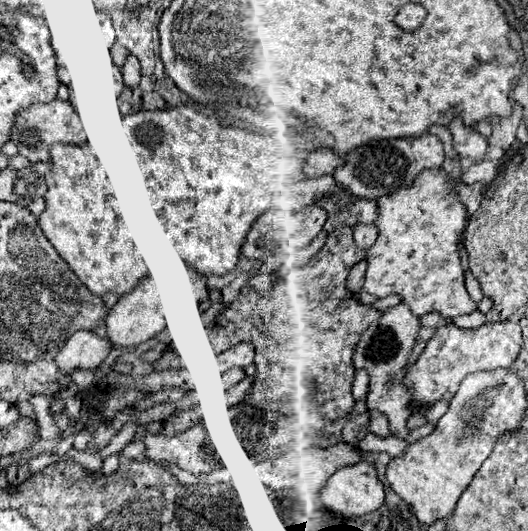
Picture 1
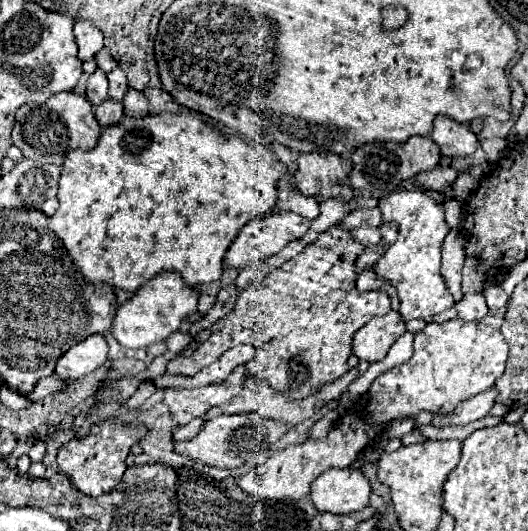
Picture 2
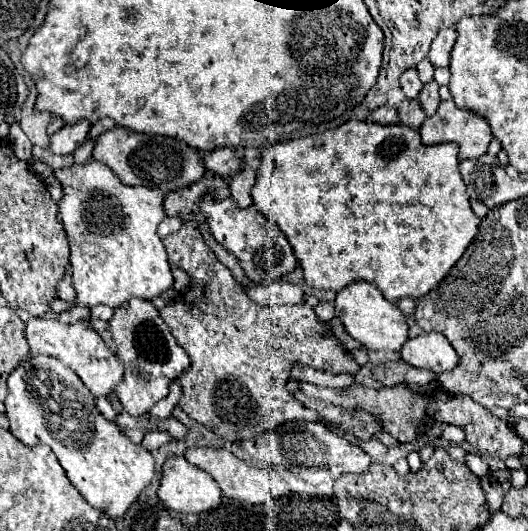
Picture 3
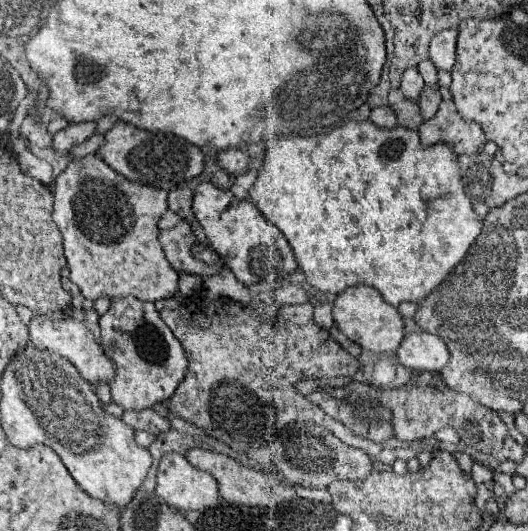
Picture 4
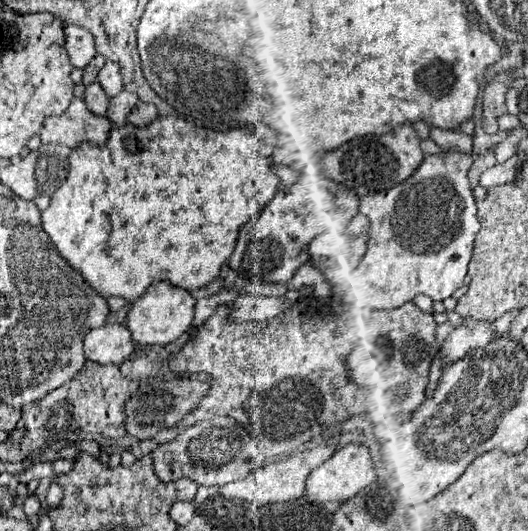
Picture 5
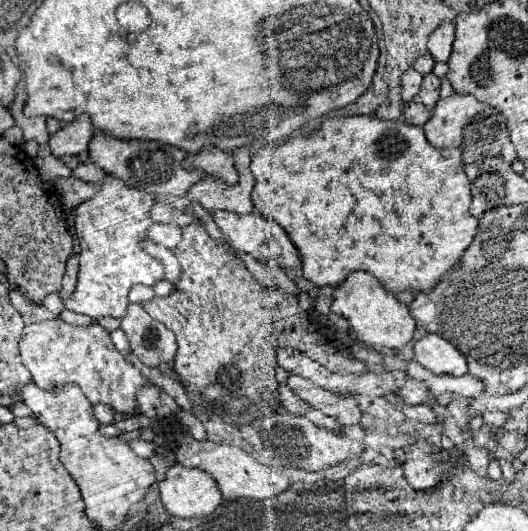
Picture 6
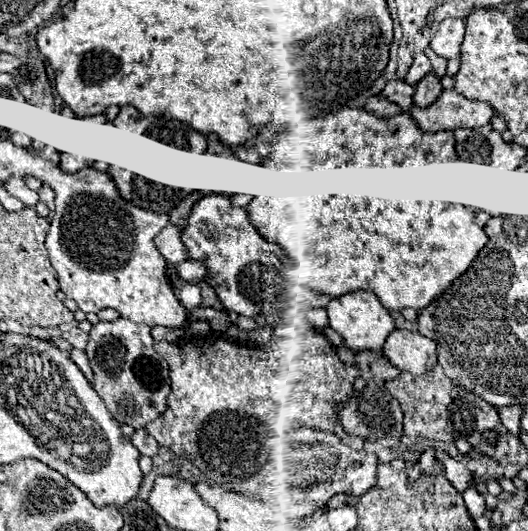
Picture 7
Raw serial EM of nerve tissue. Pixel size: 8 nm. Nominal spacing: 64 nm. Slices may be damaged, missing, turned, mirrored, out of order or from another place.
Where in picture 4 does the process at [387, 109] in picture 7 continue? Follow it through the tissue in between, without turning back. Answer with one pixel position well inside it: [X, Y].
[383, 116]

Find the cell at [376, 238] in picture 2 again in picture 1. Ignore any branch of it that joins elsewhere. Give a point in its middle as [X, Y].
[364, 236]

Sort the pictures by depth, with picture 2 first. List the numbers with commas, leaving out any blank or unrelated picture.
2, 6, 1, 3, 4, 5, 7

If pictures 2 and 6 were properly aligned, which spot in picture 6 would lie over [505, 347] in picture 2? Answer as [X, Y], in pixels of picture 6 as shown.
[22, 347]

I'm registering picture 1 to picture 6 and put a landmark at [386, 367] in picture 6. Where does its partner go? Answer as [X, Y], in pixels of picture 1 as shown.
[129, 365]

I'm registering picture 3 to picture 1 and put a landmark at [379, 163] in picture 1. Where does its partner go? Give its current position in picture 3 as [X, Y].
[158, 161]

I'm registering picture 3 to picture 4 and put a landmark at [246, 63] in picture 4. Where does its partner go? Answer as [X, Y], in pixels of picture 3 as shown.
[246, 63]

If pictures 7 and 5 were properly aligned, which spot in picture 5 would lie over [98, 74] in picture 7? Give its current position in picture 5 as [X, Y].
[434, 84]

